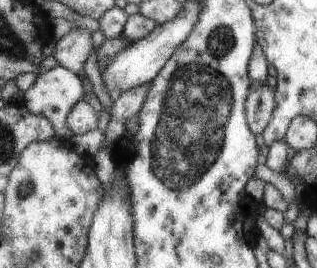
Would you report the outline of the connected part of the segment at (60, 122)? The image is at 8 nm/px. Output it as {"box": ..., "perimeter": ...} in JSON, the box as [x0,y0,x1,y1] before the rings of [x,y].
{"box":[23,65,83,141],"perimeter":[[[58,65],[36,77],[33,85],[24,93],[23,103],[32,113],[47,117],[53,123],[58,138],[70,141],[76,134],[69,128],[67,119],[73,107],[83,99],[82,79],[76,75],[76,72]]]}

